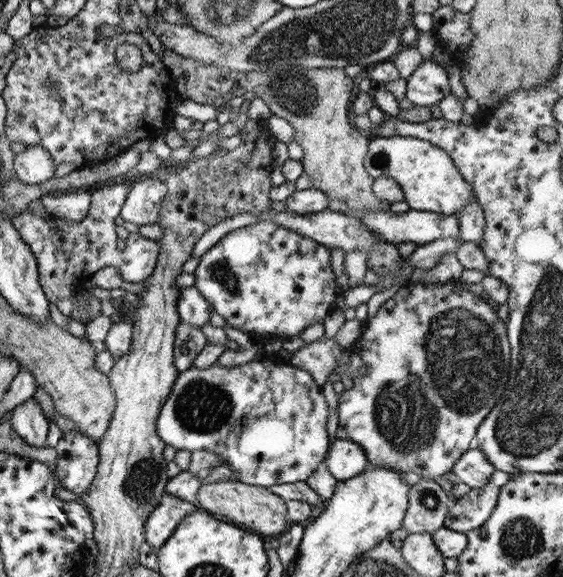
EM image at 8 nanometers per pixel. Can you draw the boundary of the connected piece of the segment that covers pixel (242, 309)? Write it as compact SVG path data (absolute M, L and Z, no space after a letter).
M260 220L252 225L231 230L220 238L213 246L211 246L204 254L200 256L199 262L193 273L193 286L201 293L201 296L209 303L209 306L215 310L225 321L227 326L245 332L249 338L254 340L269 340L271 338L294 338L300 330L313 324L314 322L322 322L326 314L335 310L335 298L340 295L335 277L329 264L329 249L325 245L321 245L309 237L301 236L297 231L279 227L273 222Z

